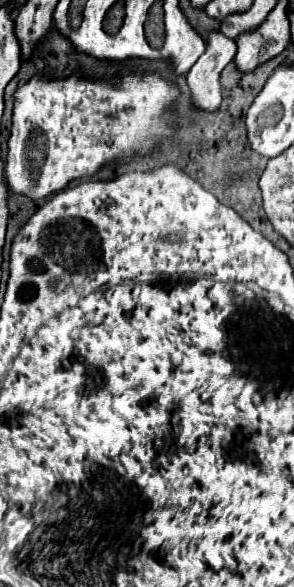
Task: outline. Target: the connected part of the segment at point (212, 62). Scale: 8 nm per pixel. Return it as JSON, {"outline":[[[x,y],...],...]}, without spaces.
{"outline":[[[220,31],[210,33],[206,53],[186,73],[190,87],[192,107],[204,113],[214,113],[220,107],[220,73],[234,59],[236,43],[224,37]]]}

